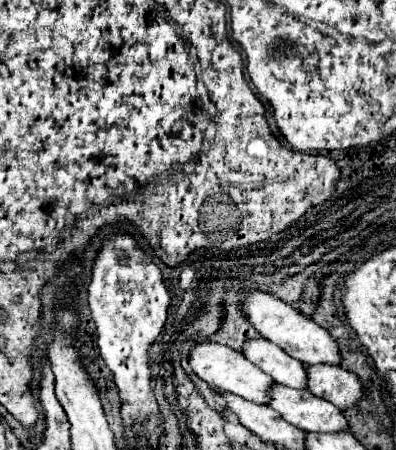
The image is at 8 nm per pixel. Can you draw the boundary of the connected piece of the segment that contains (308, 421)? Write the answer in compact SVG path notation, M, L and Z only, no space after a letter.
M273 384L269 406L277 410L289 424L305 432L345 432L349 422L343 412L323 398L313 396L309 390L285 388Z

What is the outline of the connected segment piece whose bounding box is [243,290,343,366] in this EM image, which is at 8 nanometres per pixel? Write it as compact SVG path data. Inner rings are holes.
M247 292L245 300L243 300L243 310L249 318L249 322L257 328L257 332L271 340L273 344L277 344L279 348L283 348L289 356L301 360L303 364L315 366L315 364L329 364L329 366L339 366L343 362L341 350L337 346L337 342L331 338L331 334L317 326L311 318L305 318L299 310L291 308L289 304L281 302L279 298L265 294L265 292Z

